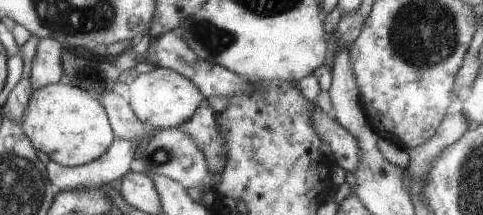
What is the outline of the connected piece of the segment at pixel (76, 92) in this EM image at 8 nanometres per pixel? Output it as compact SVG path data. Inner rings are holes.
M52 83L34 89L26 105L21 127L36 151L46 153L51 161L66 167L94 162L109 151L116 139L109 115L100 99L94 99L87 90L68 83Z

